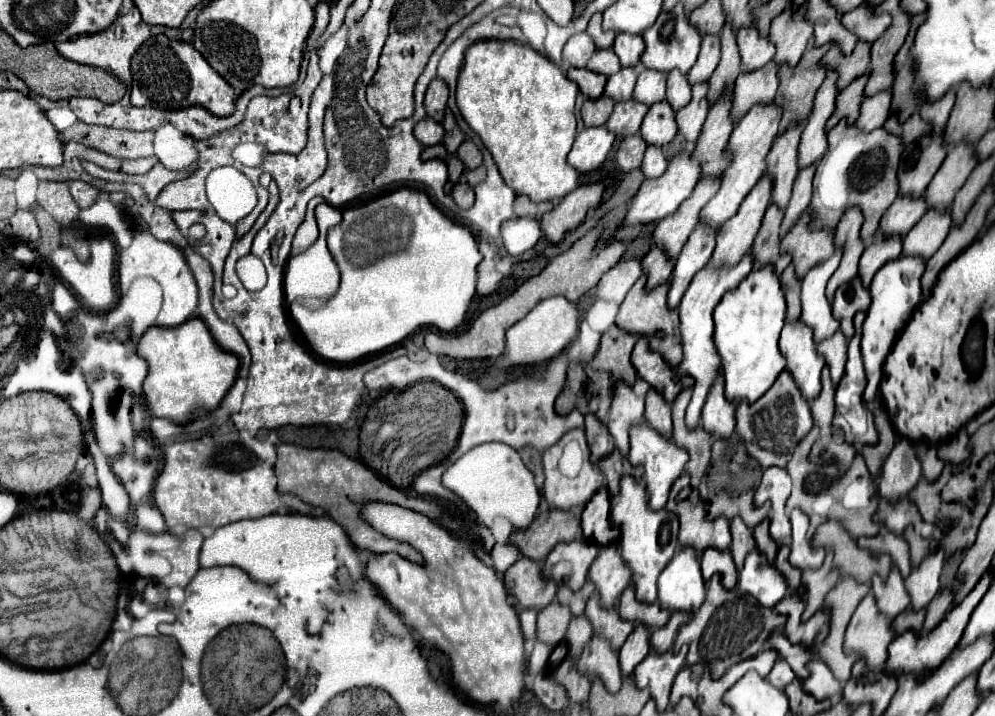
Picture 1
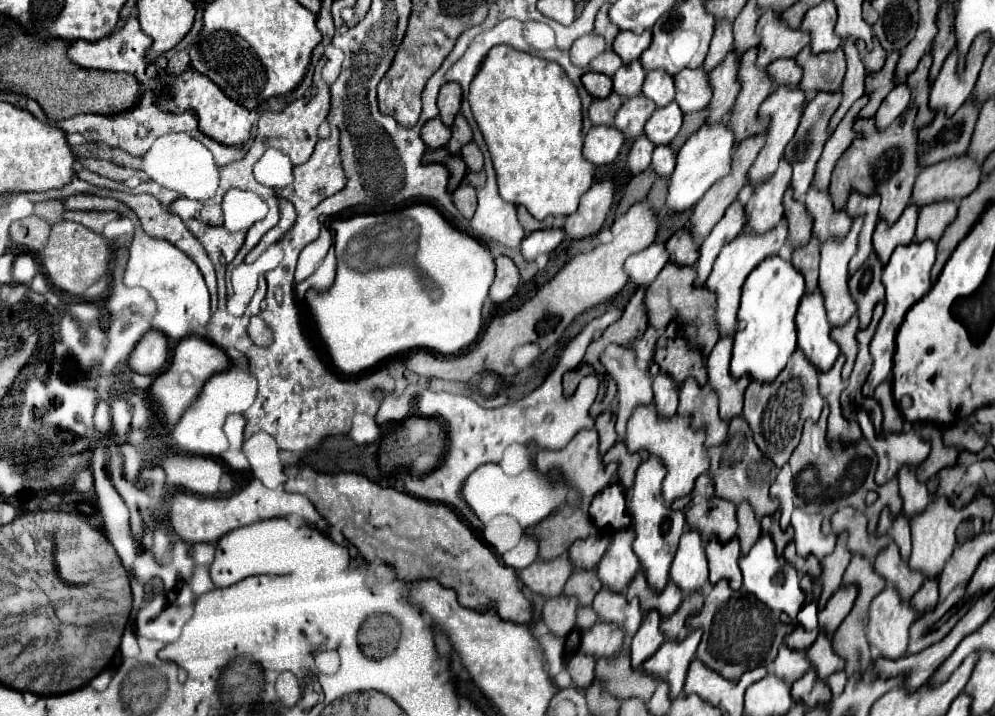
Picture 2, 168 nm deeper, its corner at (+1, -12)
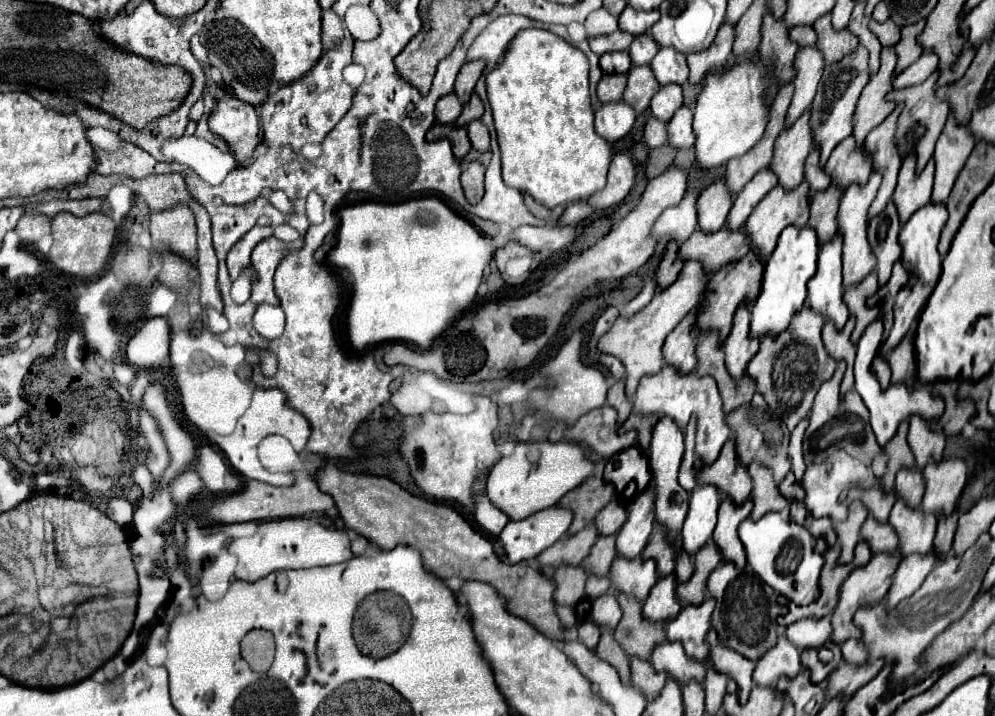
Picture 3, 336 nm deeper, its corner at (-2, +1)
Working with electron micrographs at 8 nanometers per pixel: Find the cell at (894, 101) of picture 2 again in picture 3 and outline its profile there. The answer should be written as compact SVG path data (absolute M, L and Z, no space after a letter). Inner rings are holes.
M923 52L919 60L915 60L909 68L905 68L901 74L895 76L895 82L893 82L895 90L915 86L927 80L937 70L937 64L939 64L939 56L935 52Z

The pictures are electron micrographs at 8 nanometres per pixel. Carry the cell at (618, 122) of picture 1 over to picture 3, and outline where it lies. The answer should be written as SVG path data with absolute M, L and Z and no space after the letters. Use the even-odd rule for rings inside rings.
M633 66L627 76L629 76L629 82L627 82L623 100L631 104L637 112L643 112L661 86L655 80L649 66Z

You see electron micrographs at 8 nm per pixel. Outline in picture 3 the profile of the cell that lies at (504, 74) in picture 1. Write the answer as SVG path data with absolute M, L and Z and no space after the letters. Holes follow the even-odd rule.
M521 30L511 42L505 58L487 74L487 94L493 110L497 140L501 148L503 180L507 186L531 194L547 208L587 200L605 188L607 170L613 158L611 144L593 128L593 108L589 96L587 56L563 38L547 30Z

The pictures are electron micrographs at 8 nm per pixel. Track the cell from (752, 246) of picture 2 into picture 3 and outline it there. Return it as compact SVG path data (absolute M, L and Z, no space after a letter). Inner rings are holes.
M803 180L793 190L785 190L783 186L777 186L771 192L767 192L767 196L763 196L763 200L755 206L753 214L745 222L747 236L751 238L751 250L759 250L763 254L763 258L767 260L767 256L771 256L771 252L775 248L775 240L779 238L779 232L783 232L783 228L787 228L789 224L805 226L809 220L809 198L811 198L811 192L809 192L807 180Z

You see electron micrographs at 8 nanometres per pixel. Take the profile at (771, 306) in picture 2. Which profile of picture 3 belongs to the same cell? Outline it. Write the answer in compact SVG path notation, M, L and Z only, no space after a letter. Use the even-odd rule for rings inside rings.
M791 226L781 232L771 258L765 264L761 292L751 310L751 316L753 316L751 334L753 336L759 336L759 334L777 336L779 332L783 332L787 328L793 314L805 304L807 282L817 270L817 252L819 252L819 244L817 244L817 234L813 228Z

